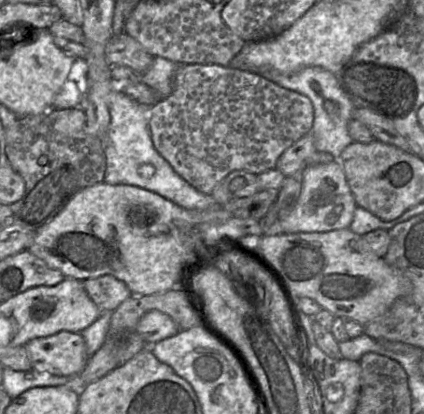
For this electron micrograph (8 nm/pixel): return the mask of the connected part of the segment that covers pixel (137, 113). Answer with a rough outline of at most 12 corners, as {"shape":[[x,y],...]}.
{"shape":[[107,96],[104,182],[154,192],[185,209],[217,204],[155,149],[150,109]]}

